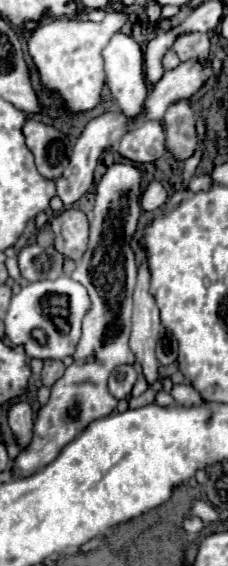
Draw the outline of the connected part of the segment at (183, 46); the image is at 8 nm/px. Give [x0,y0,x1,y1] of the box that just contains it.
[174,34,210,62]

